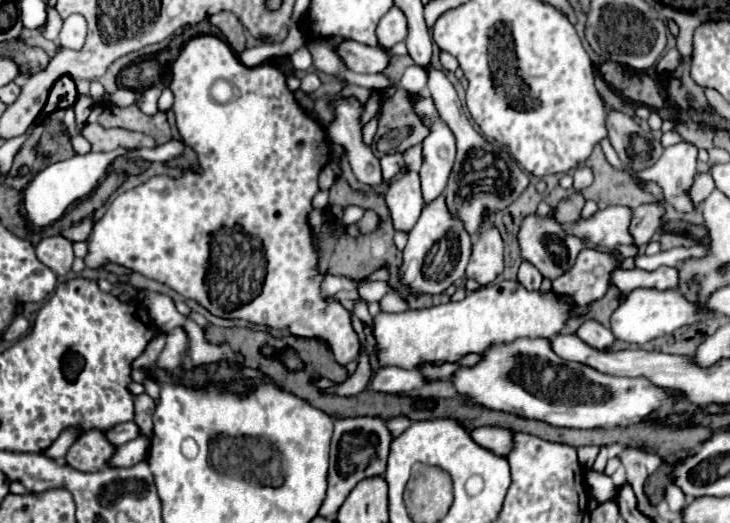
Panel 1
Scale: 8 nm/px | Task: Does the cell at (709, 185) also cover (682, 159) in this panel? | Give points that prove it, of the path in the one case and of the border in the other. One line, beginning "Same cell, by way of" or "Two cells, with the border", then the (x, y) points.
Two cells, with the border (696, 209), (693, 206), (691, 199), (688, 197), (688, 195), (686, 195), (686, 193), (689, 191), (689, 188), (693, 183), (694, 177), (700, 169)

